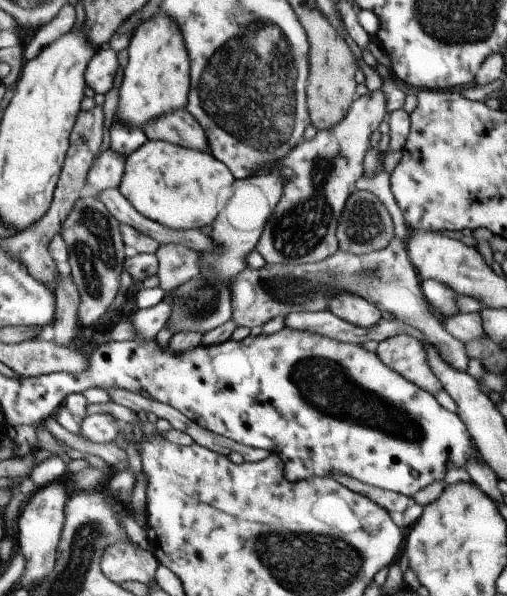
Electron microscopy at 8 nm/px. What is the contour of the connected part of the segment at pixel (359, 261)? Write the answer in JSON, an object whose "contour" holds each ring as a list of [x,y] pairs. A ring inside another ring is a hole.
{"contour":[[[395,234],[388,248],[362,256],[340,249],[338,254],[322,262],[301,265],[267,262],[260,270],[246,268],[232,280],[233,318],[237,326],[249,329],[254,326],[263,327],[276,317],[295,312],[329,310],[330,302],[338,294],[352,292],[374,302],[382,311],[390,312],[396,319],[418,328],[426,336],[426,342],[436,348],[438,356],[446,360],[448,366],[464,372],[468,362],[465,344],[452,338],[442,328],[442,319],[428,308],[421,283],[421,275],[410,260],[403,237]]]}

